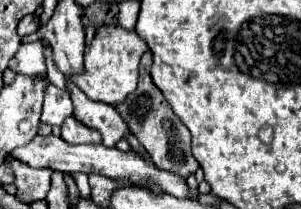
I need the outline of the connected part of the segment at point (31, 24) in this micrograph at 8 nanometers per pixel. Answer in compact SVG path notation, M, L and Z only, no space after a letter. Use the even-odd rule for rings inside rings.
M24 16L20 22L18 22L18 34L24 38L32 32L38 30L38 16Z

